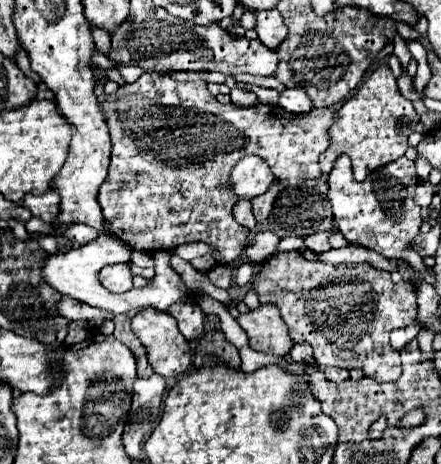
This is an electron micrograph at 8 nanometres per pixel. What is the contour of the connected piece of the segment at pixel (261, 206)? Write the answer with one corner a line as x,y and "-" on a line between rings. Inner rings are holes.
275,182
265,194
261,194
261,196
257,196
257,198
251,200
251,204
253,204
253,216
255,216
255,220
259,224
265,222
267,216
271,214
271,208
273,208
273,202
275,202
275,198
279,194
279,188
281,188
281,184

